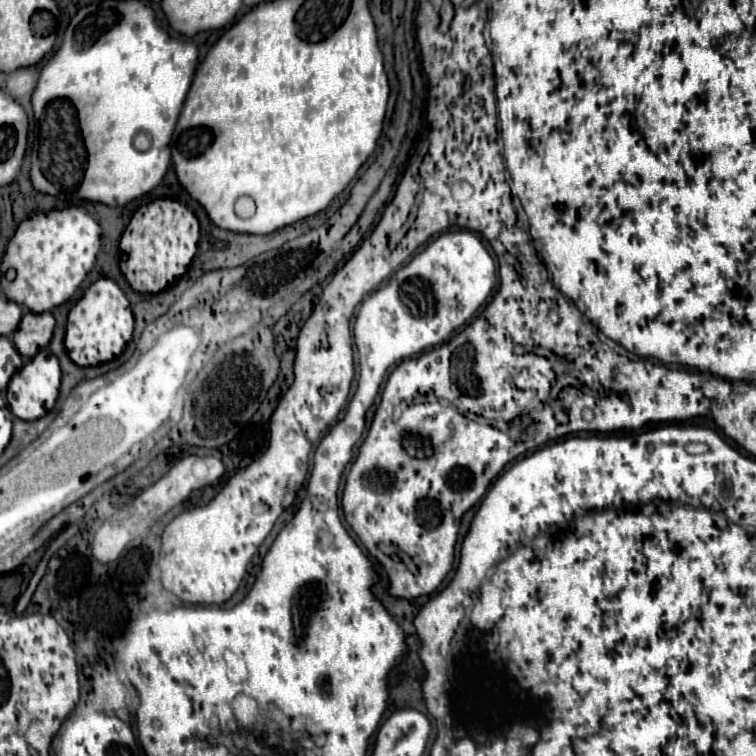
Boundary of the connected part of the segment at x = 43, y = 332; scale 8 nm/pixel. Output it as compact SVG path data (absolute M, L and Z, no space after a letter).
M26 313L18 325L18 329L12 335L12 341L16 345L16 351L30 359L40 349L44 349L54 331L54 317L50 313Z

